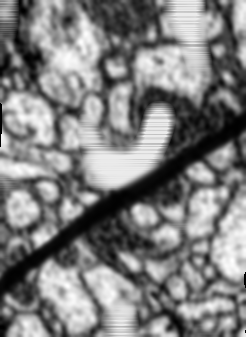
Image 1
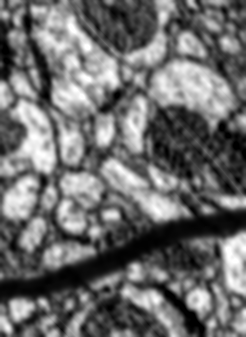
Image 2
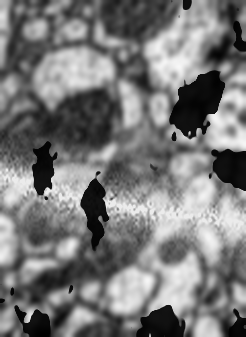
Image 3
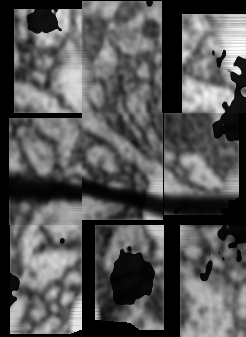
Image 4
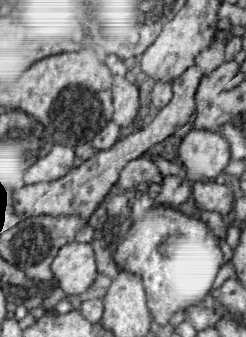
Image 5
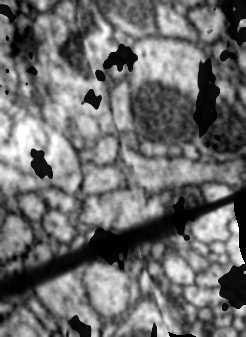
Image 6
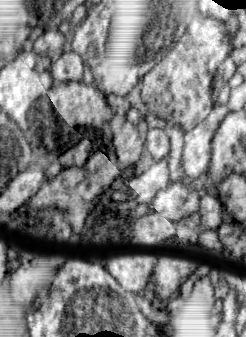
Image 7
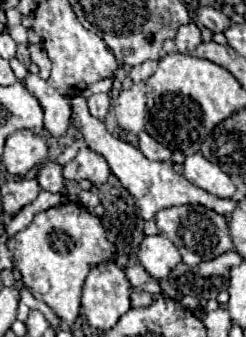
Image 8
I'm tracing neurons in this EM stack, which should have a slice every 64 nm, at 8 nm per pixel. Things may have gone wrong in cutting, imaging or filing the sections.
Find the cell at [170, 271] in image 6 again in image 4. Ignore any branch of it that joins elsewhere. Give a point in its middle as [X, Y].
[245, 307]

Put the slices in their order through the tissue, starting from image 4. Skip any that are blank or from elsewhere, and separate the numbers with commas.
4, 5, 8, 7, 2, 3, 1, 6

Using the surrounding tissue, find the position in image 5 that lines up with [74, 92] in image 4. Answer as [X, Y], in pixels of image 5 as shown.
[188, 39]

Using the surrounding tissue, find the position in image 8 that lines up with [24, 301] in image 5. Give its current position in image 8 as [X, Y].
[208, 293]

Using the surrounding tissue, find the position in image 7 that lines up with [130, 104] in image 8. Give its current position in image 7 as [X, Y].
[125, 140]

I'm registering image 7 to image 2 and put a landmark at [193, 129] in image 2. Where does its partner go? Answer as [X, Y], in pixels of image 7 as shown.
[43, 113]

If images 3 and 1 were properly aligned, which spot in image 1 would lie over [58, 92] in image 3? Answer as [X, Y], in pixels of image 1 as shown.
[193, 92]

